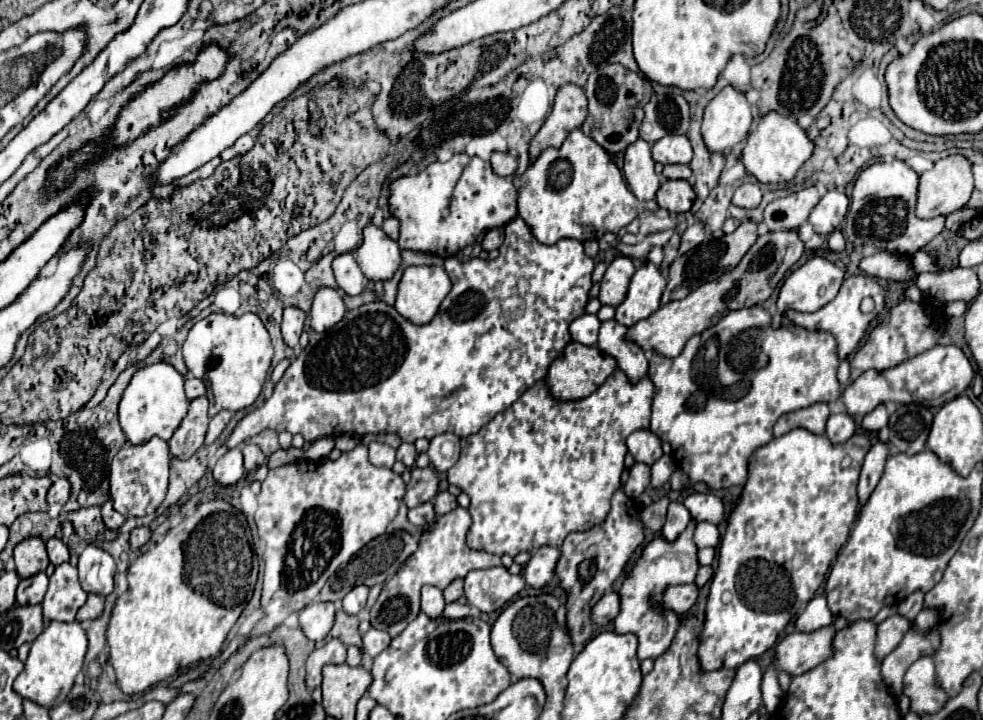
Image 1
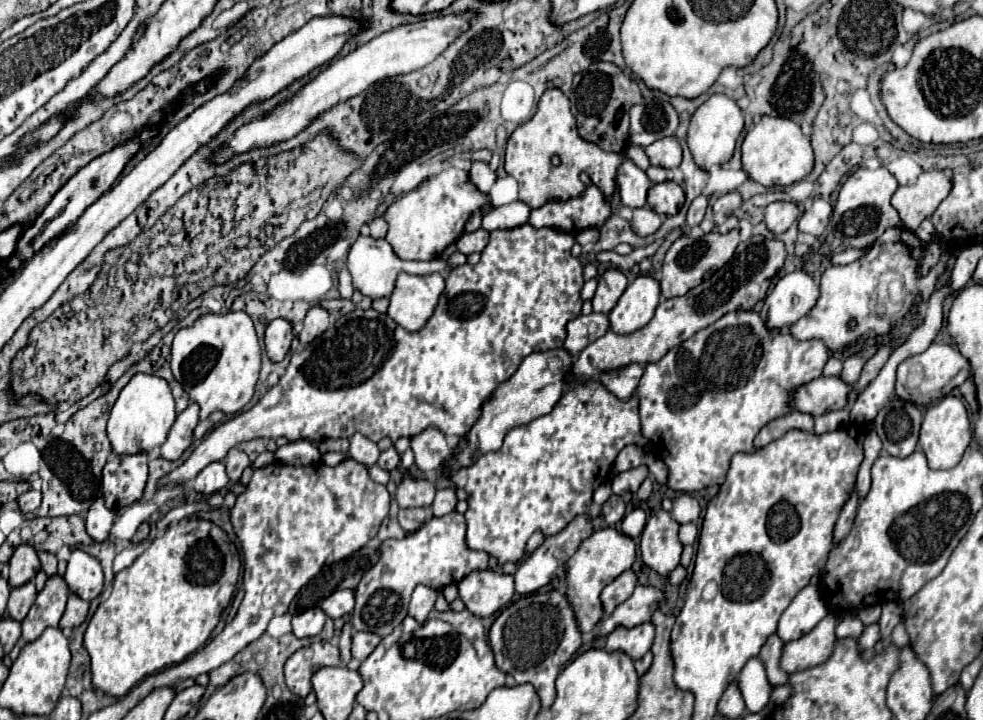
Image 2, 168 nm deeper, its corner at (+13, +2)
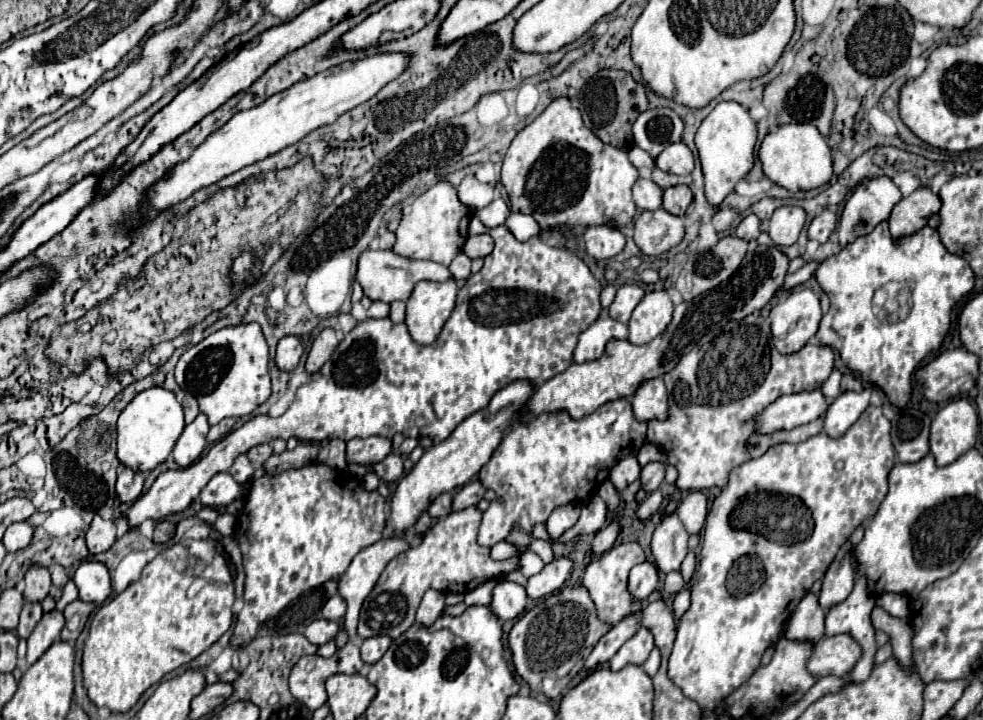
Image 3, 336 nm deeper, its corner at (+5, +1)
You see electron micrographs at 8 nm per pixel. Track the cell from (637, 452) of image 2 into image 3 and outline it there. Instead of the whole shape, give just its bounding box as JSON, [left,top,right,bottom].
[609,454,641,491]

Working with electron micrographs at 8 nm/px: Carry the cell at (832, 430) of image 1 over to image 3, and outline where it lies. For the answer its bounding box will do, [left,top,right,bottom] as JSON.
[825,389,871,437]

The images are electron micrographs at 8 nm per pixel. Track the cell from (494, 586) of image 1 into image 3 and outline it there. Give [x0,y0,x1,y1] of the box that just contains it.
[491,581,527,621]

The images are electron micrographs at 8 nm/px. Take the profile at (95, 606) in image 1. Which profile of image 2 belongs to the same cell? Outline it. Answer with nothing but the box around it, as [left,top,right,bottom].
[59,594,89,628]

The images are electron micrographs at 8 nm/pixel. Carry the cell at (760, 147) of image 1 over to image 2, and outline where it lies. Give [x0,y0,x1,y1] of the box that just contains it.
[741,116,813,186]

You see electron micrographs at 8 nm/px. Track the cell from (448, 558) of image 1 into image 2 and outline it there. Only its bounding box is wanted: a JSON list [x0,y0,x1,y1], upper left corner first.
[351,512,489,636]

